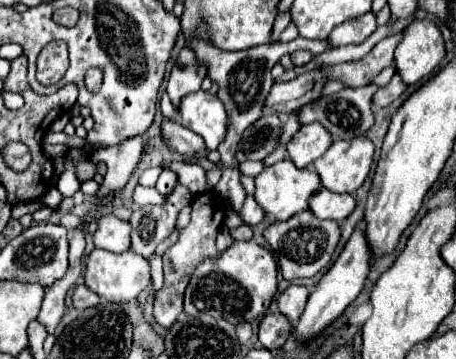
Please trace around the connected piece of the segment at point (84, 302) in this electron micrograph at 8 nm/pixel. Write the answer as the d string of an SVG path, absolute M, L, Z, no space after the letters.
M78 285L74 289L74 295L72 295L72 303L78 311L82 309L88 309L88 307L96 307L98 305L98 295L94 291L90 291L86 285Z

